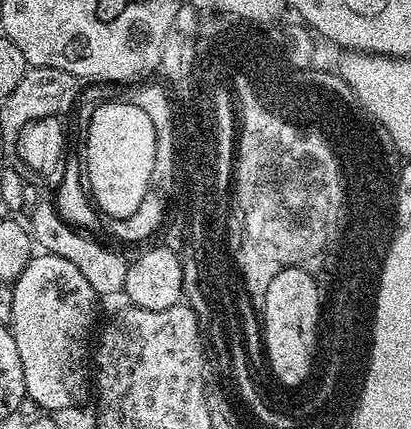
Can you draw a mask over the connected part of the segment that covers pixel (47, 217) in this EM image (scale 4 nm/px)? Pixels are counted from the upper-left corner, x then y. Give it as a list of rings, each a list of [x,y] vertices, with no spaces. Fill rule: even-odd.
[[[38,201],[34,203],[32,210],[35,211],[31,214],[29,230],[33,235],[34,241],[38,245],[40,242],[43,245],[42,249],[46,253],[56,254],[58,258],[69,260],[69,264],[73,264],[73,268],[77,268],[77,272],[81,272],[81,276],[85,276],[89,288],[97,296],[103,296],[103,294],[122,295],[124,293],[127,285],[128,259],[125,260],[117,251],[110,250],[107,246],[102,246],[97,239],[91,238],[95,236],[90,233],[63,221],[59,211],[55,209],[50,201]]]

